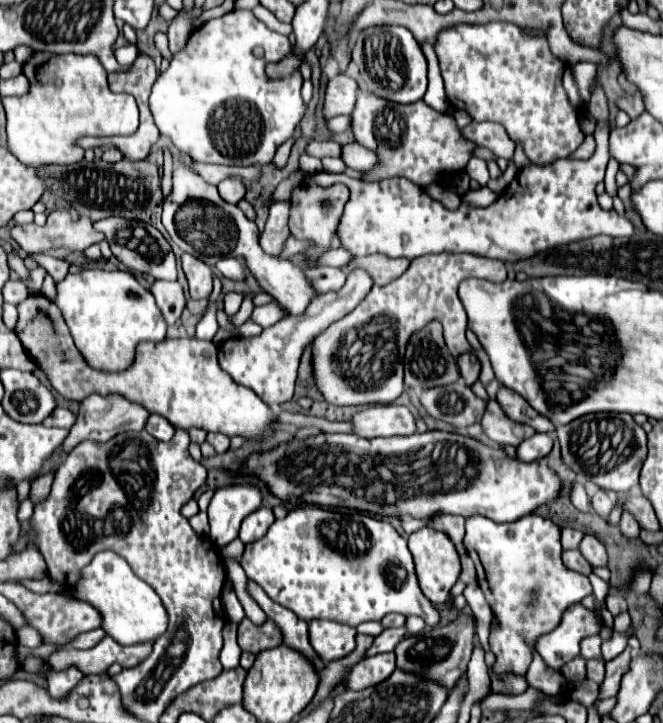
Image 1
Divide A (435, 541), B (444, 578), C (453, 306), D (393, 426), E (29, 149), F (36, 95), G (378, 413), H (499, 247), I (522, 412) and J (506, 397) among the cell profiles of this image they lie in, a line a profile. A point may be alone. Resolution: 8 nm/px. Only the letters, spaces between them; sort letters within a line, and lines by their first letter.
A B
C
D G
E F
H
I J

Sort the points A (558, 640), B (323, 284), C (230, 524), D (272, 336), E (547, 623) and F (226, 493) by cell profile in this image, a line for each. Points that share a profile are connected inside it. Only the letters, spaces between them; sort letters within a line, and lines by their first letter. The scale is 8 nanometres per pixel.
A
B
C F
D
E

